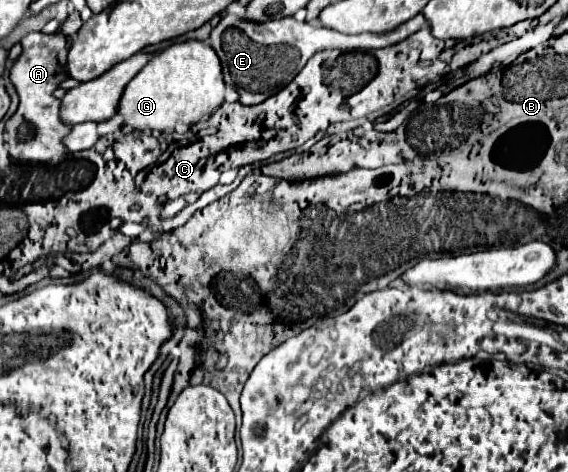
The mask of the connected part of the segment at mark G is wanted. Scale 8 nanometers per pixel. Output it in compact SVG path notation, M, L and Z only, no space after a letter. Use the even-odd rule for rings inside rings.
M202 41L174 43L154 55L152 61L132 77L120 97L118 115L122 115L124 127L132 131L150 129L158 135L162 131L174 131L178 123L194 125L208 119L216 107L222 105L224 89L220 59L210 45Z

